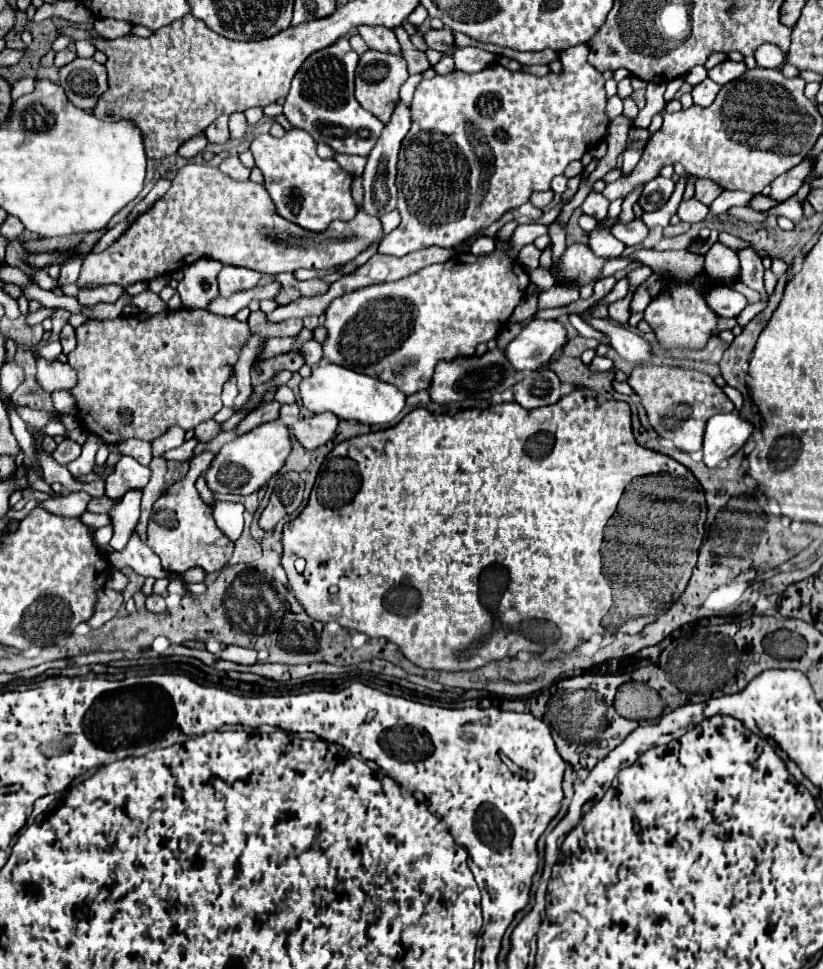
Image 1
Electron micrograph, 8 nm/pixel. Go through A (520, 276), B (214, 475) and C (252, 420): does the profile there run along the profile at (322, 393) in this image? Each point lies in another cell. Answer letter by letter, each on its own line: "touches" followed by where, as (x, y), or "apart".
A: touches (366, 375)
B: apart
C: apart

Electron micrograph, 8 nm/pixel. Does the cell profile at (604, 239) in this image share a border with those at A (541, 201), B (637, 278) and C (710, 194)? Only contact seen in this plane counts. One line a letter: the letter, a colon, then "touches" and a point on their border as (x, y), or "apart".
A: apart
B: apart
C: apart

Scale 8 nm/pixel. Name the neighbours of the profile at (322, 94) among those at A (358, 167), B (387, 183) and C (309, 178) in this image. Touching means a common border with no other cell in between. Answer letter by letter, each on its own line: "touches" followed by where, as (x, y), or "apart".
A: touches (352, 154)
B: touches (376, 140)
C: touches (307, 132)

